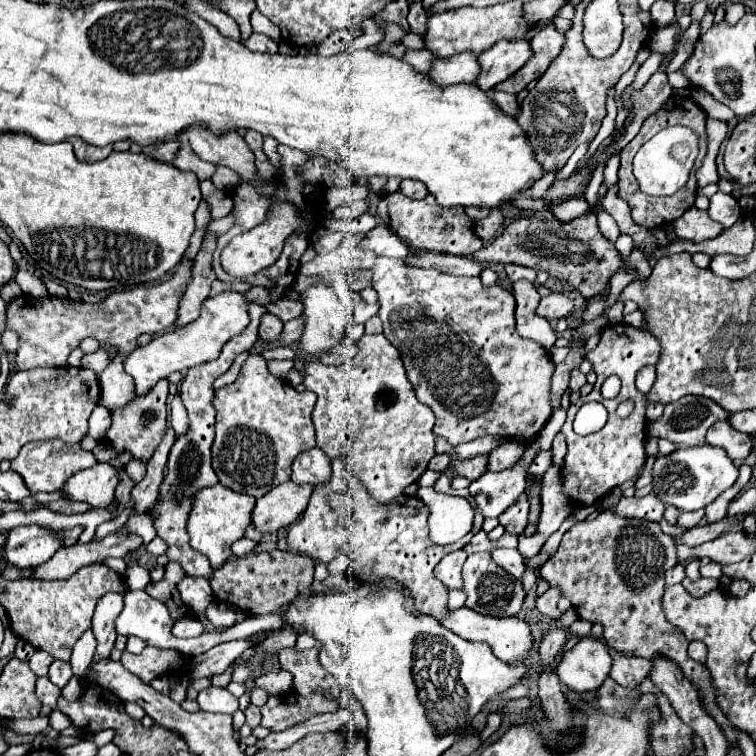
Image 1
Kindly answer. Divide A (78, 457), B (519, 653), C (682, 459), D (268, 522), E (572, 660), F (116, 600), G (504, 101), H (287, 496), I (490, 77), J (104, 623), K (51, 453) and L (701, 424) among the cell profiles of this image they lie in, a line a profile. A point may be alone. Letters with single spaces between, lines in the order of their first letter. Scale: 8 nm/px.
A K
B
C
D H
E
F J
G
I
L

